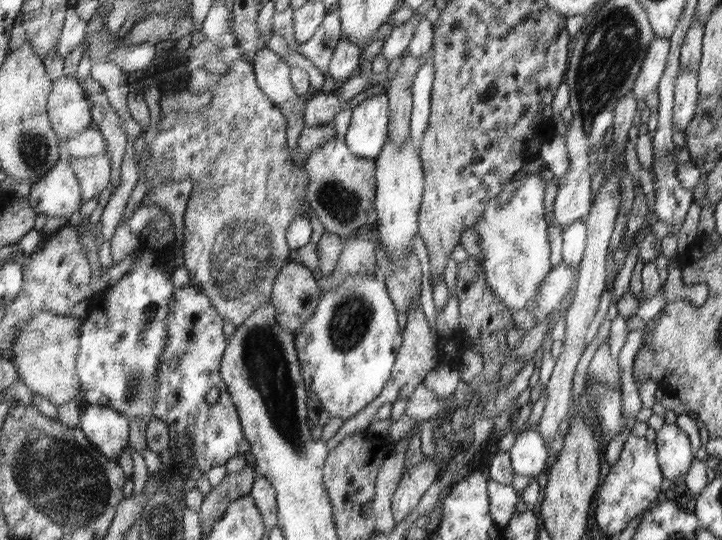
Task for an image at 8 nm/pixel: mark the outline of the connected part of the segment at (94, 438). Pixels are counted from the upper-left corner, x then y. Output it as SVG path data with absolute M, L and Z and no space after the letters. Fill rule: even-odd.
M87 405L80 415L79 427L91 444L110 459L118 460L119 454L129 444L130 419L112 407Z

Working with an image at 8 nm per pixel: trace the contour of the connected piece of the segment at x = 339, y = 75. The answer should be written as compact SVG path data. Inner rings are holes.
M344 37L340 38L334 49L328 71L337 86L360 71L360 54L360 46L348 41L348 39L344 39Z

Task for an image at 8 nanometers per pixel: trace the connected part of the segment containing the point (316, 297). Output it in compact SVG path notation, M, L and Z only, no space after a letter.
M292 259L282 267L274 282L272 303L276 307L277 321L281 323L283 330L288 330L295 338L297 331L301 330L301 324L314 316L318 301L322 298L322 291L324 288L321 283L314 279L312 271L304 264Z

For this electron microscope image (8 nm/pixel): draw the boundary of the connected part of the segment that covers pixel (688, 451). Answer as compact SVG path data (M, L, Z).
M664 423L658 430L655 440L657 458L665 484L676 484L678 479L685 479L694 454L686 433L676 423Z

